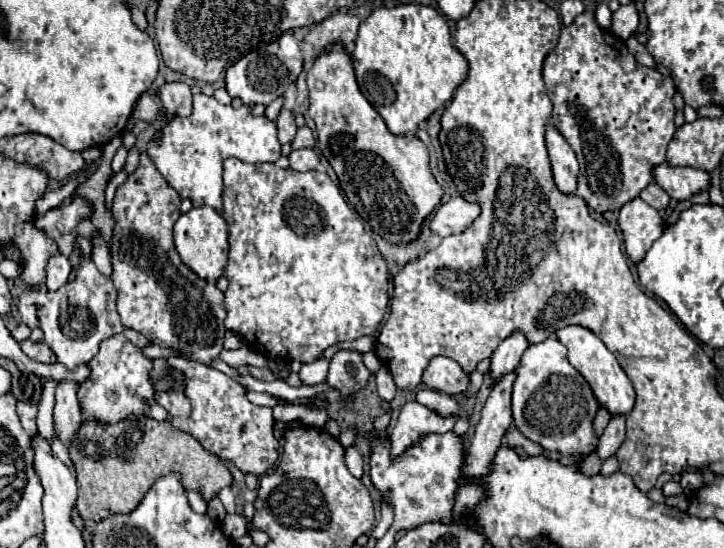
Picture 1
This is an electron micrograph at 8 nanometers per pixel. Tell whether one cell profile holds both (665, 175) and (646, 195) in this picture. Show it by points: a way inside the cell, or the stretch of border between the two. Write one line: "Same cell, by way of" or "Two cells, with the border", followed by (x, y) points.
Two cells, with the border (655, 184), (660, 185), (660, 187), (662, 187), (662, 189), (666, 191), (666, 193), (668, 193), (673, 202)

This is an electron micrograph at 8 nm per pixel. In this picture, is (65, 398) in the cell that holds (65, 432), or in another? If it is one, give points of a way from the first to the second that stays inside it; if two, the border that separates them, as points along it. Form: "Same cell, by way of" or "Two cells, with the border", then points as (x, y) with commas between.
Same cell, by way of (61, 413)

